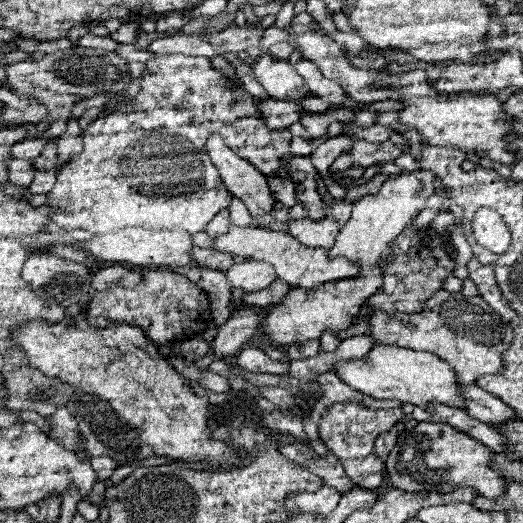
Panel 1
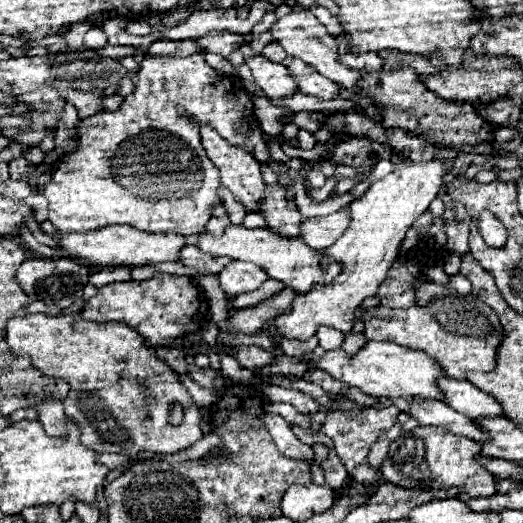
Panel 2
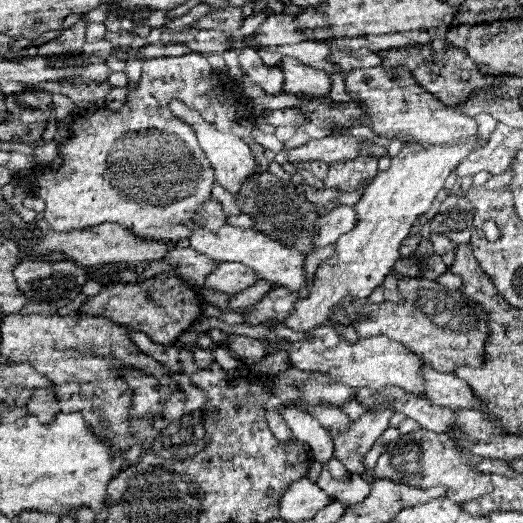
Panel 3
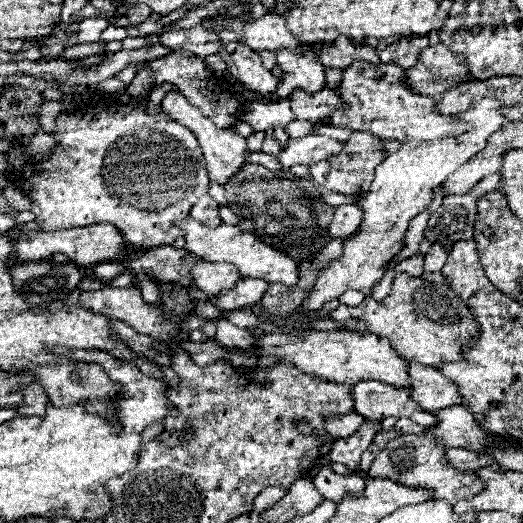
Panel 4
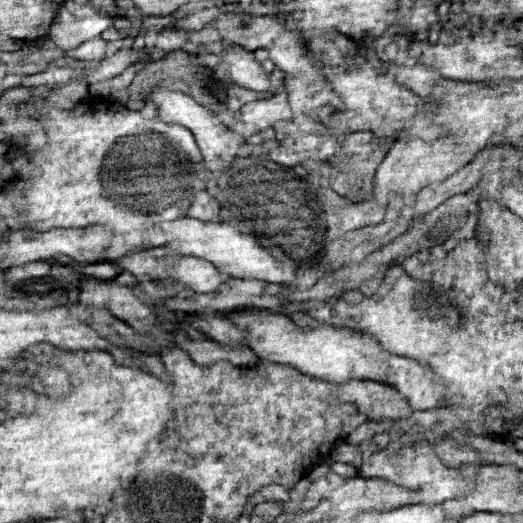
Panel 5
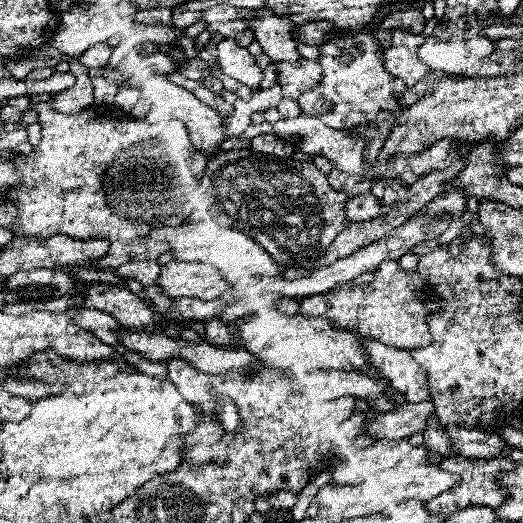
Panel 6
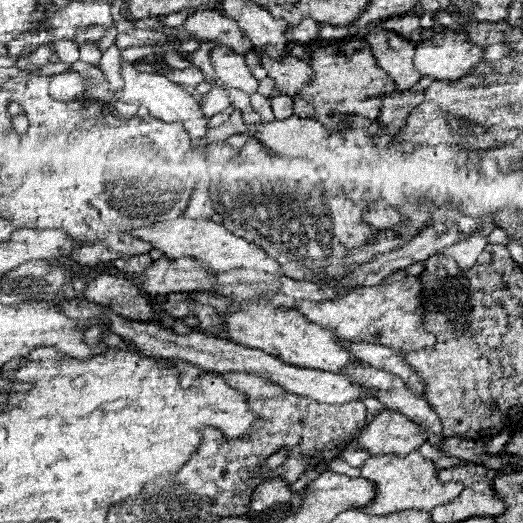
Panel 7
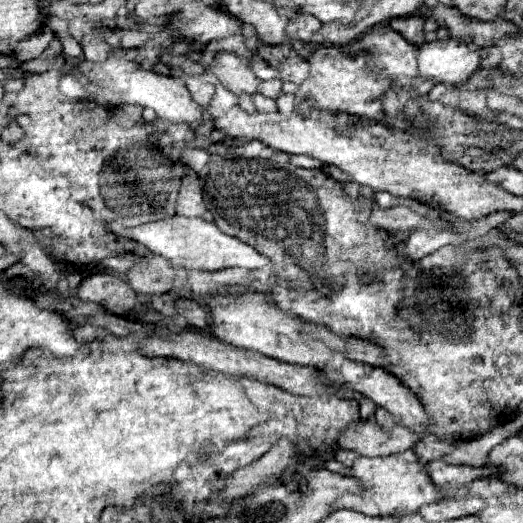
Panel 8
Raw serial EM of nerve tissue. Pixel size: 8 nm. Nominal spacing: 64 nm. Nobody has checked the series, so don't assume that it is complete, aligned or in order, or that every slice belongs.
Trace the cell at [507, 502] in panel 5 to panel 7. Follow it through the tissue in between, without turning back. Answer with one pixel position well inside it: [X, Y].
[476, 500]

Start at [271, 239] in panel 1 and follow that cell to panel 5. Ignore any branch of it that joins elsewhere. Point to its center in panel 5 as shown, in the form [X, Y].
[240, 255]

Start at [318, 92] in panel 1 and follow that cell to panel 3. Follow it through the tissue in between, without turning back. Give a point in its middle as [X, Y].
[302, 80]

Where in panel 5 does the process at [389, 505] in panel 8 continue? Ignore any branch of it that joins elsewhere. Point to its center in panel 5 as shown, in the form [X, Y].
[413, 466]

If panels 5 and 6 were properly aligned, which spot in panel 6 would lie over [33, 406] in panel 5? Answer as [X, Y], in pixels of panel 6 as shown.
[38, 413]

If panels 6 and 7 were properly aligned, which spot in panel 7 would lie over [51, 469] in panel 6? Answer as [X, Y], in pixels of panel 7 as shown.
[51, 463]

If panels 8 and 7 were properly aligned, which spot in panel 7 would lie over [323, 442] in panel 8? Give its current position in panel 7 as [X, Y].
[328, 443]

